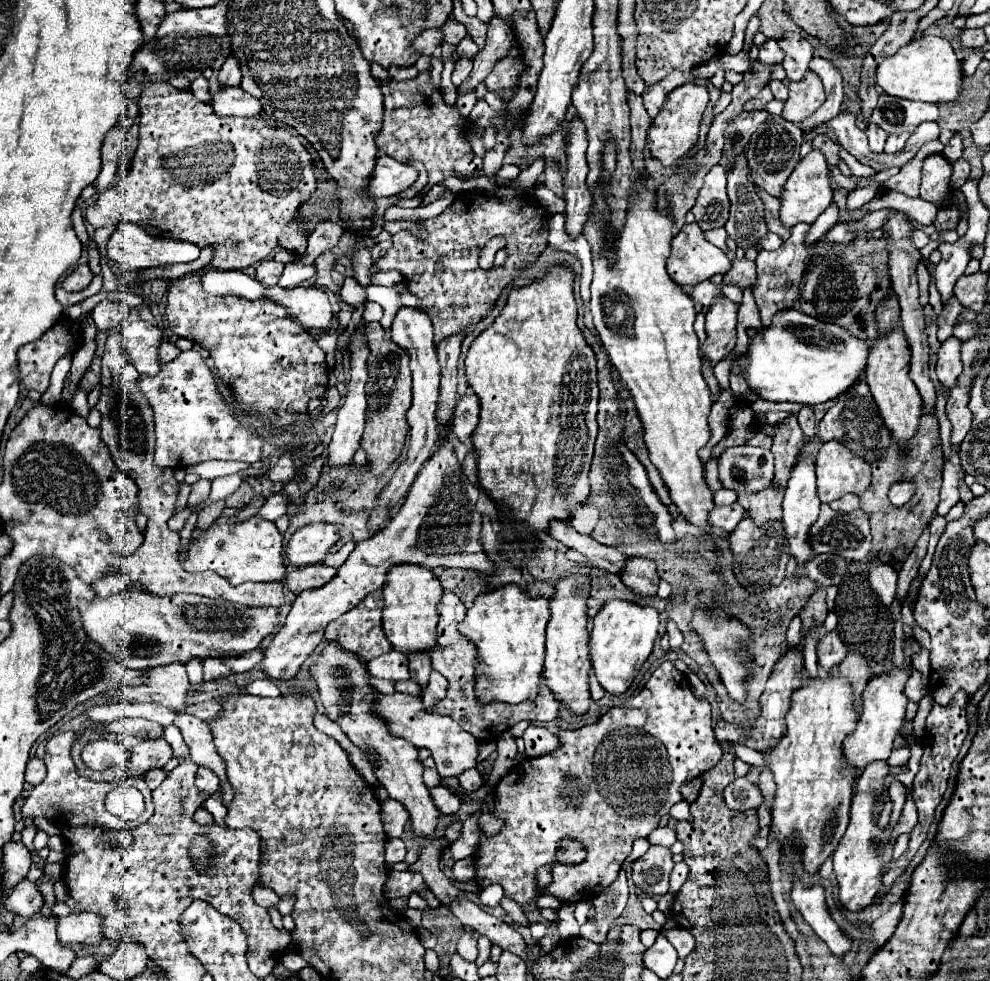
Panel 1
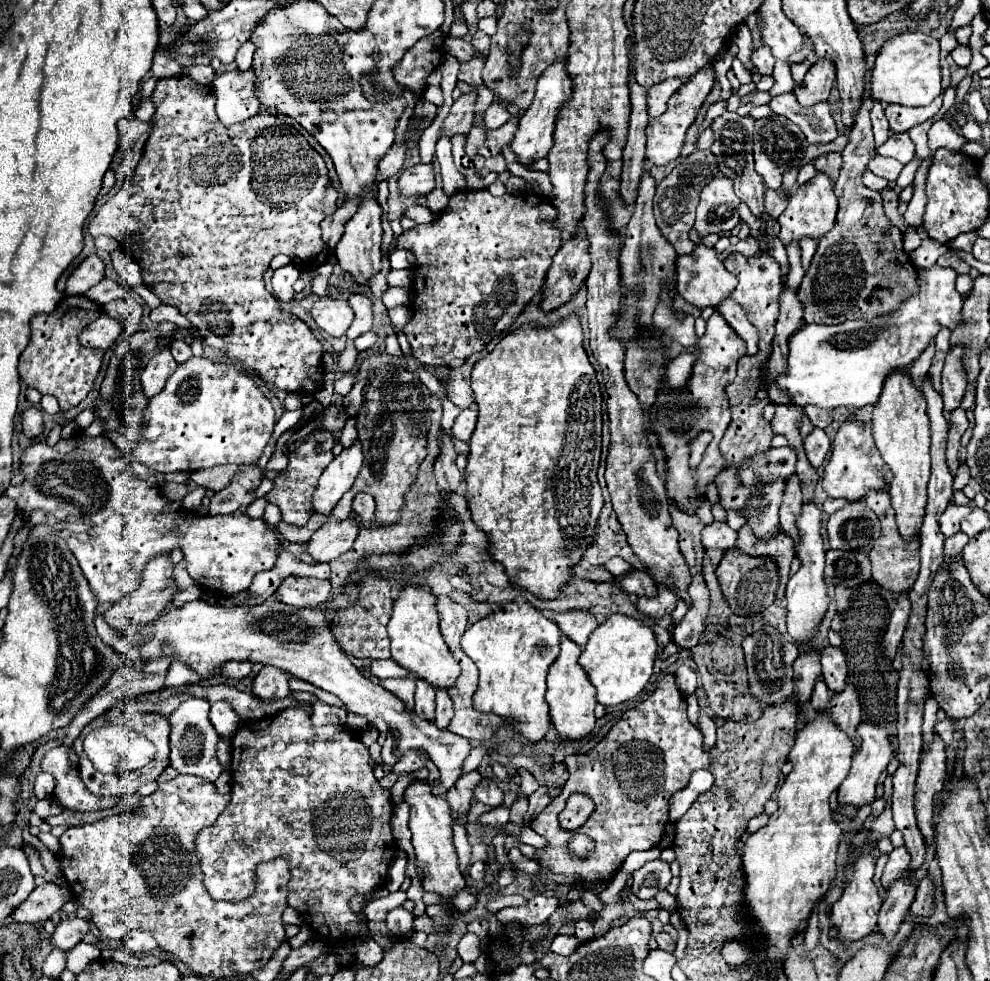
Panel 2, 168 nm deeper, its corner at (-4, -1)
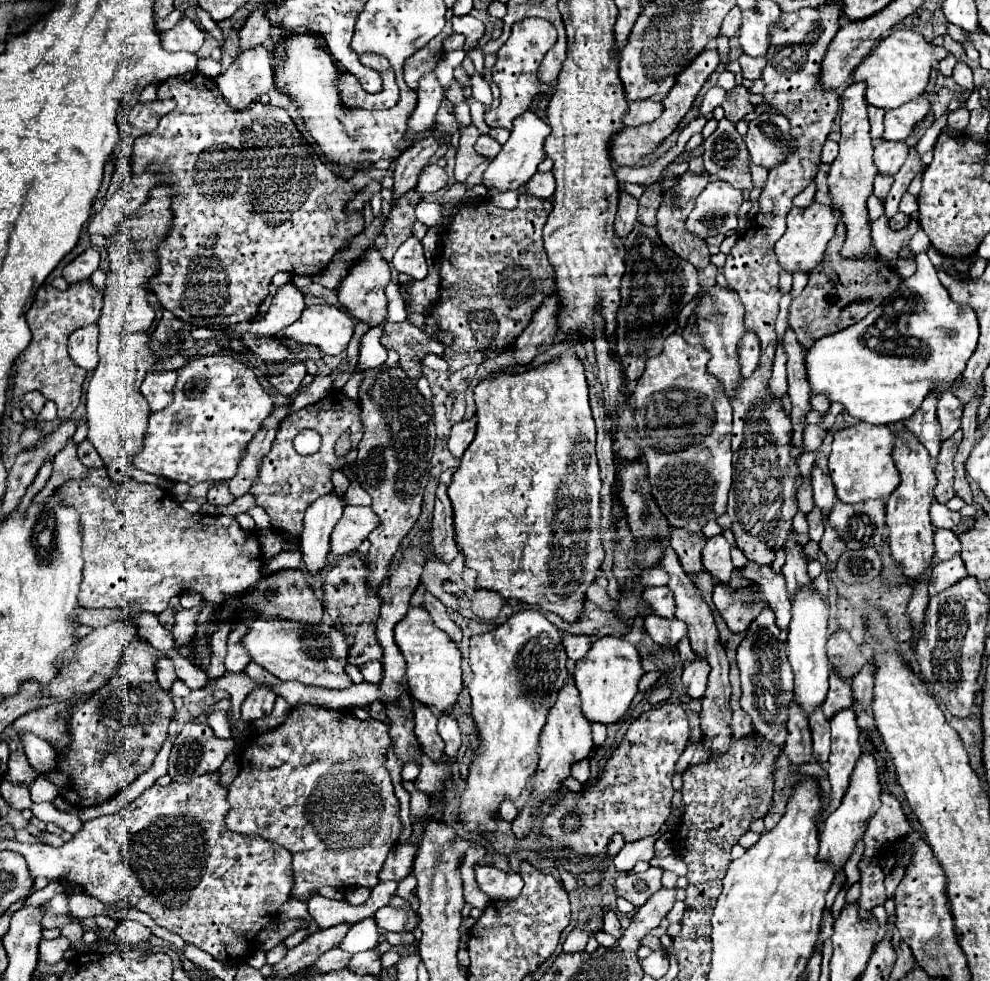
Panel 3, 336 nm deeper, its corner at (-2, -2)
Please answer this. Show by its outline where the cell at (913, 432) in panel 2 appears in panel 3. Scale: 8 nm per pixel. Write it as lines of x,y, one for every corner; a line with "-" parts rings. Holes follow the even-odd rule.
904,428
900,432
892,432
894,446
892,446
892,458
900,472
900,486
890,494
886,502
886,526
888,526
888,540
890,550
894,554
894,560
904,566
904,574
910,580
920,580
922,570
926,570
932,564
934,556
934,526
930,524
930,504
934,500
934,486
936,476
934,468
930,464
928,450
918,442
912,430

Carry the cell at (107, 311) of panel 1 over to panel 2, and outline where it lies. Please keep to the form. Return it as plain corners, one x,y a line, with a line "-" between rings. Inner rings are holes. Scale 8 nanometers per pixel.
108,315
98,317
92,321
88,327
82,329
80,333
80,345
88,349
98,349
98,351
108,351
114,341
120,337
122,329
118,321
112,321

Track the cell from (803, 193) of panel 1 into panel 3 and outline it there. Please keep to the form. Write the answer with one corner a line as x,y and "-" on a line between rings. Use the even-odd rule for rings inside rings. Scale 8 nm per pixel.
814,200
808,208
798,208
792,206
790,214
786,216
786,232
782,234
782,238
776,242
774,252
778,256
778,262
784,270
794,272
794,270
802,270
802,272
810,272
824,254
824,248
828,244
828,240
834,236
834,228
836,228
836,216
832,206
820,204
818,200

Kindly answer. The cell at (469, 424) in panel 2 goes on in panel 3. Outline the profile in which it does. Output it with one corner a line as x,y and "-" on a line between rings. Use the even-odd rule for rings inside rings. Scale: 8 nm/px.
474,418
462,420
462,422
458,422
458,426
452,426
448,448
456,458
460,458
464,454
464,450
468,448
468,444
474,440
474,432
476,432
476,420

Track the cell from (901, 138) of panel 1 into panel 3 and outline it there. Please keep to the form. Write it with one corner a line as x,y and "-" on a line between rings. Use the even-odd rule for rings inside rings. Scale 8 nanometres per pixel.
880,140
874,146
874,164
882,174
896,174
910,154
910,146
906,142
890,142

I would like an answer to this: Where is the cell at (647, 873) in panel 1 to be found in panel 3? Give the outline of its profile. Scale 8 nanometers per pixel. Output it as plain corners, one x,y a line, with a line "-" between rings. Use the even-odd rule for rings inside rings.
648,868
642,874
620,874
616,880
616,890
618,896
626,898
628,902
632,902
636,908
642,906
650,894
658,892
662,888
660,878
662,878
662,868

